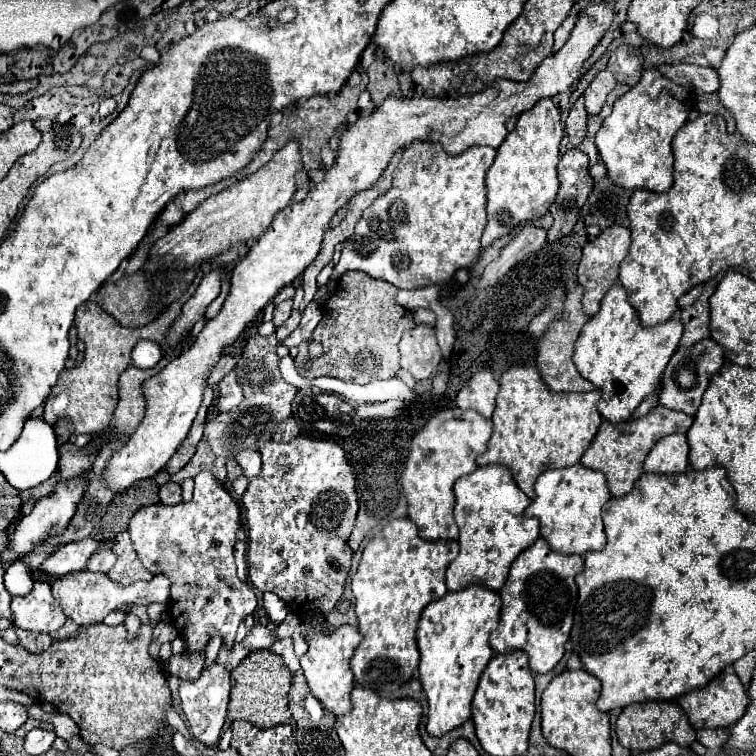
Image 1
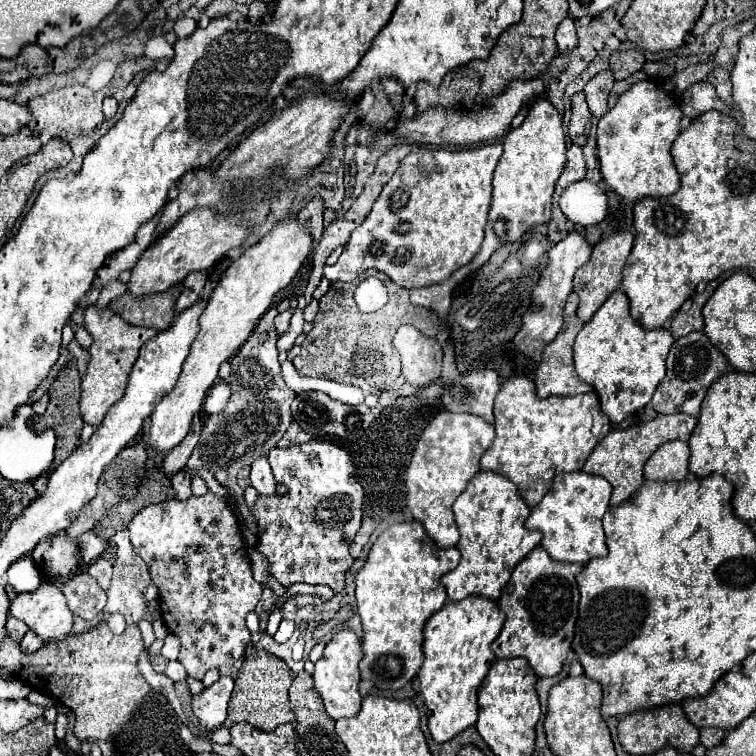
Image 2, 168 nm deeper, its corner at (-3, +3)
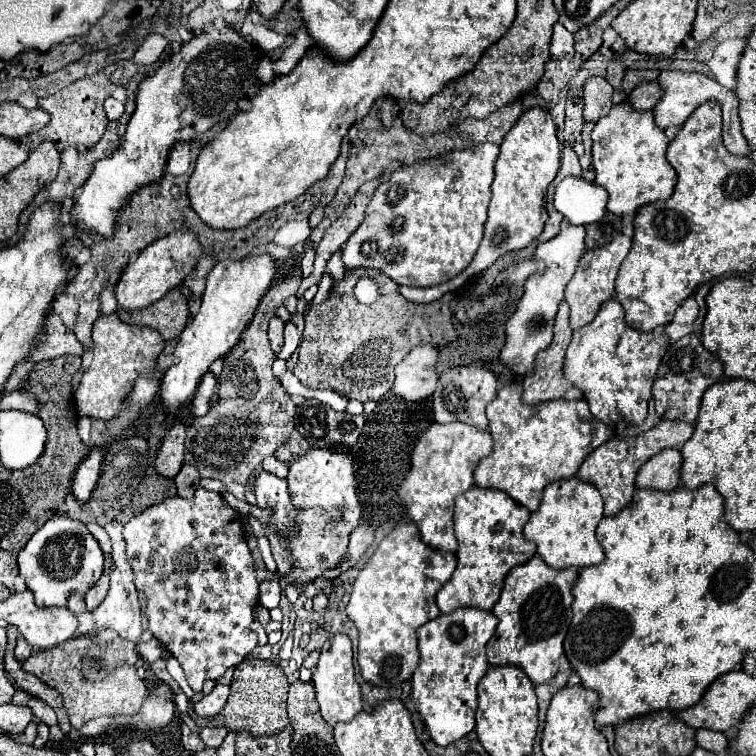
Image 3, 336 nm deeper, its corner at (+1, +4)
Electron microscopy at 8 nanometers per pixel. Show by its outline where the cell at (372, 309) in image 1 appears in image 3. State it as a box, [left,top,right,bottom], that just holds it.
[293,269,457,401]

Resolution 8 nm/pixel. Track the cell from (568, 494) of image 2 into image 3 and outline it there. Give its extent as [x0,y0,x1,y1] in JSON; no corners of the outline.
[523,477,605,569]

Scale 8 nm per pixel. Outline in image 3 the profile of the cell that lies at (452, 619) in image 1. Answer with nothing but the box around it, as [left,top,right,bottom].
[411,607,497,747]

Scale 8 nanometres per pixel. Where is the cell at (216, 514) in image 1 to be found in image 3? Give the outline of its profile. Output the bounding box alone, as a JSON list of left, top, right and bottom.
[123,487,259,691]

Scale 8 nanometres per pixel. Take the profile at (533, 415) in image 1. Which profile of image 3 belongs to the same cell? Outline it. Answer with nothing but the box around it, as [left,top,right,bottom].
[475,385,615,511]

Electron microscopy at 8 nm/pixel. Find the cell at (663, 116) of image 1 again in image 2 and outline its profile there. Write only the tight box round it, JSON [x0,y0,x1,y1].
[597,80,683,202]

